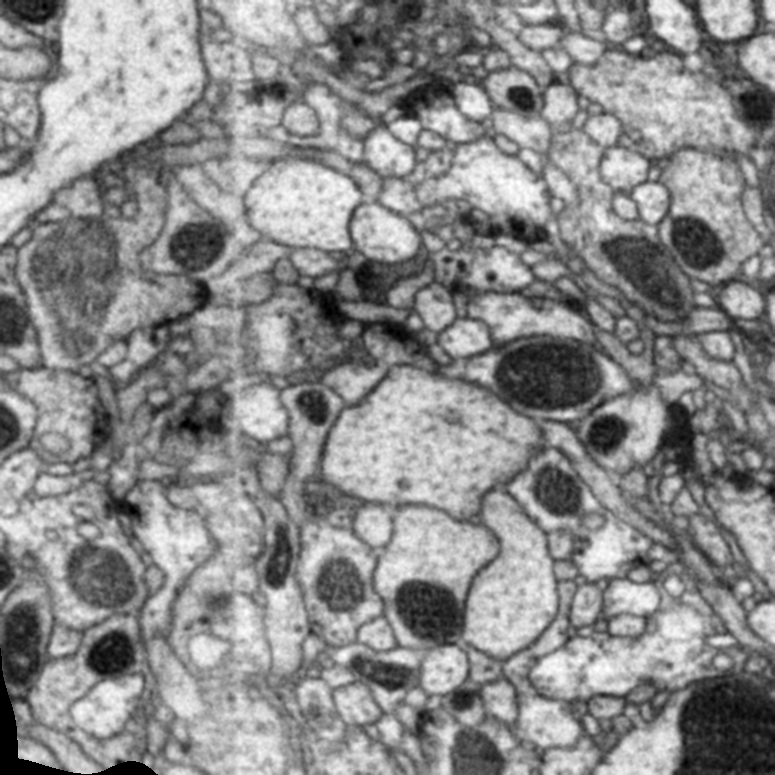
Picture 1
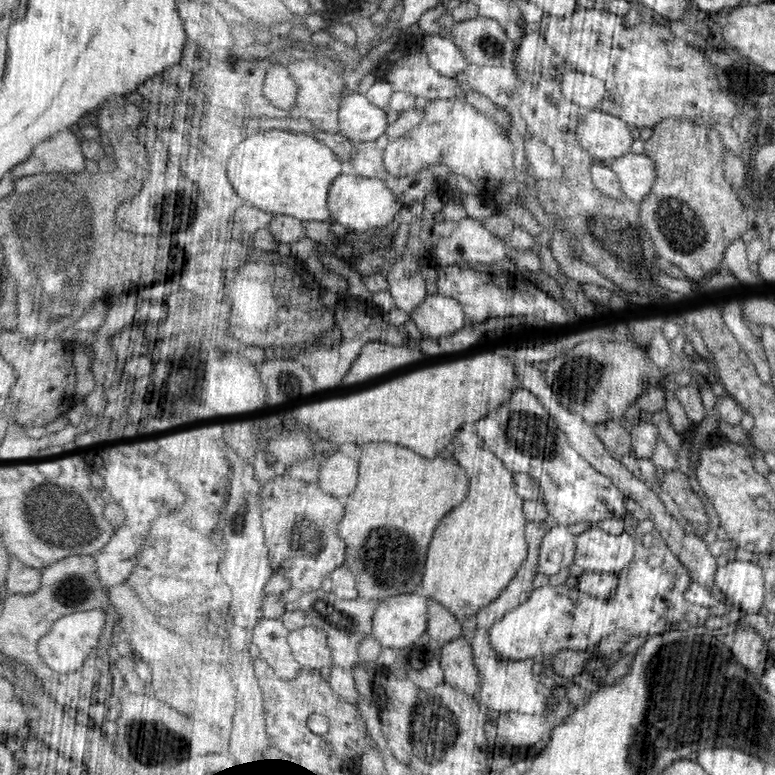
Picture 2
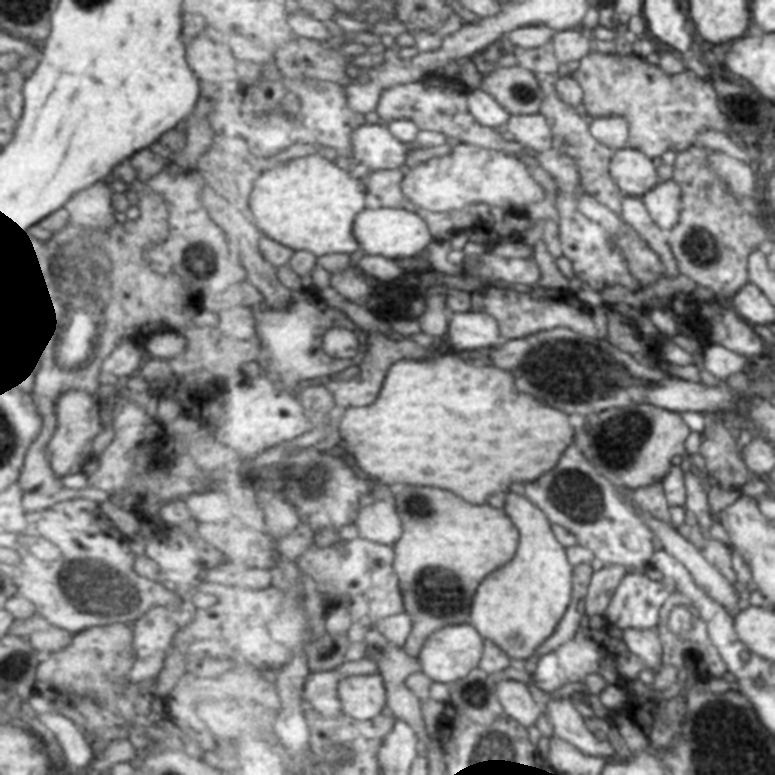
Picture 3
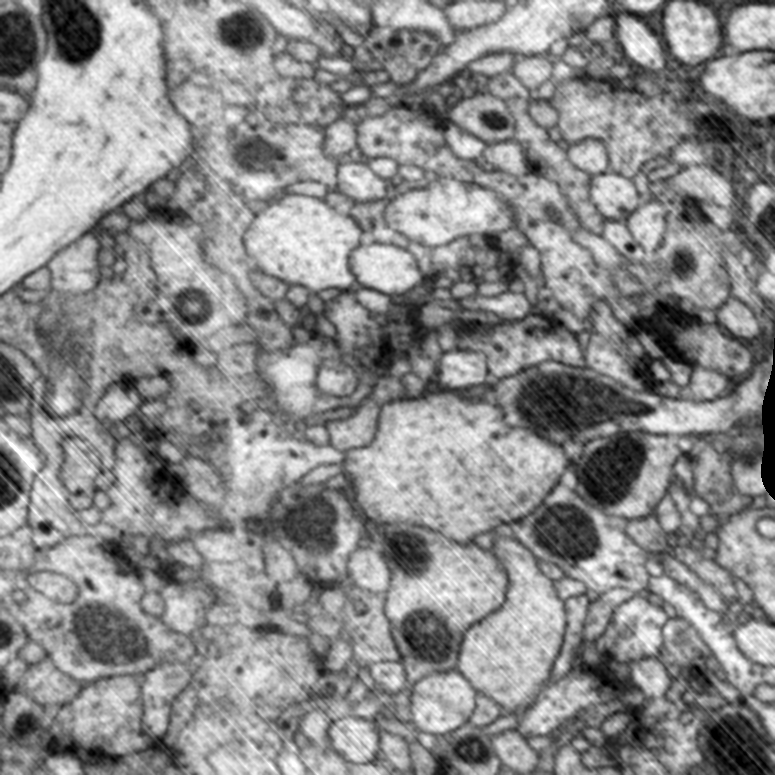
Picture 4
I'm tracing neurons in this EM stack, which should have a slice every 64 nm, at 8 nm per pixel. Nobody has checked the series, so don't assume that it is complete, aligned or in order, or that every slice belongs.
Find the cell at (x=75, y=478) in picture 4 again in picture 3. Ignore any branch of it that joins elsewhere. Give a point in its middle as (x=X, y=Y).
(x=69, y=447)

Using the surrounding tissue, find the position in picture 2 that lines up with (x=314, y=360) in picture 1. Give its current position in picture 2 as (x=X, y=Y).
(x=289, y=333)

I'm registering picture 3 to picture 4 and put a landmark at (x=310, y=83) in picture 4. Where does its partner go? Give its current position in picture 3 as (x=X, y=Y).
(x=325, y=42)

